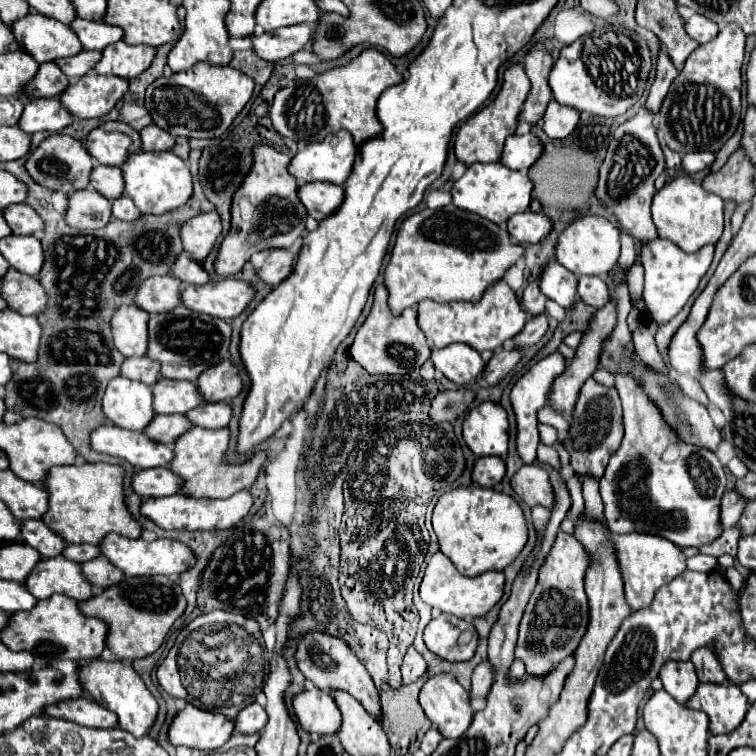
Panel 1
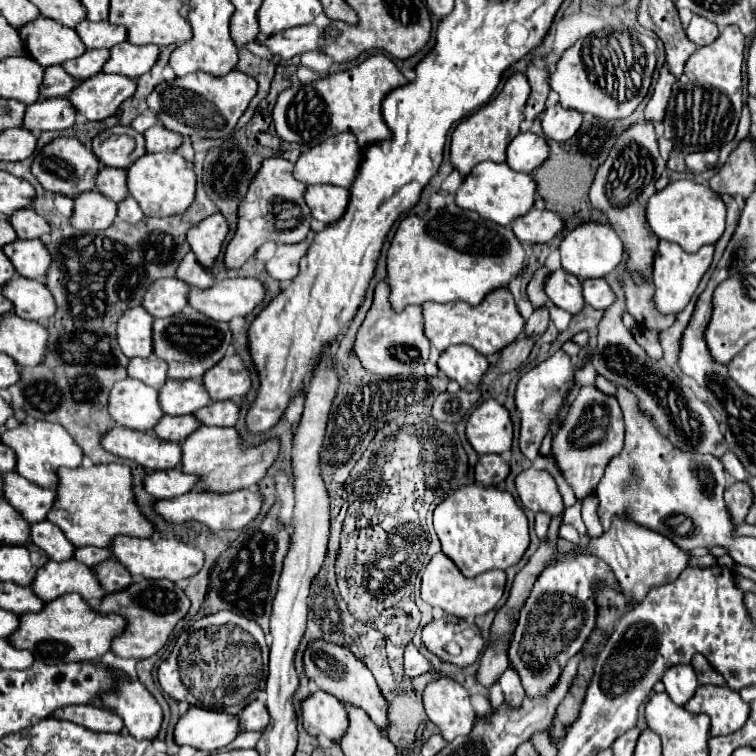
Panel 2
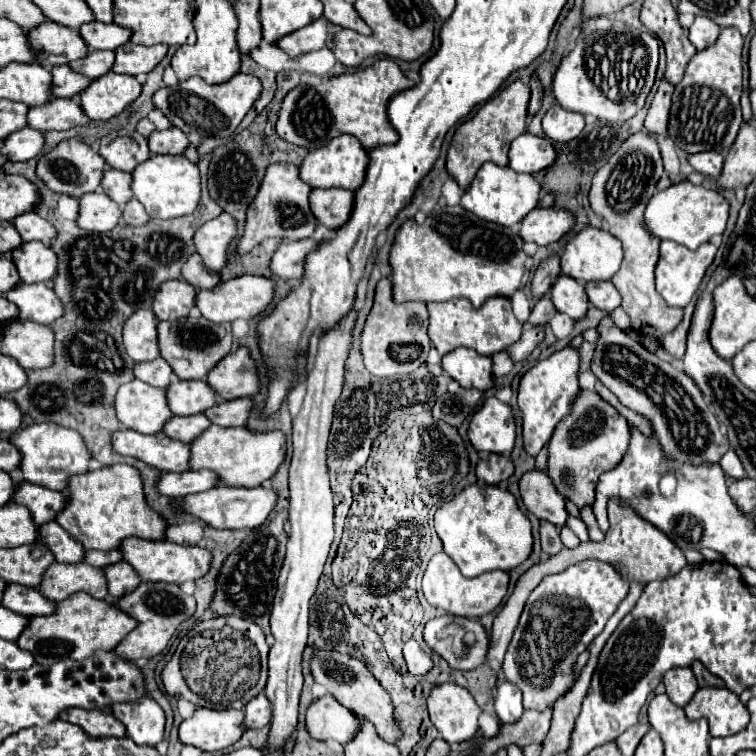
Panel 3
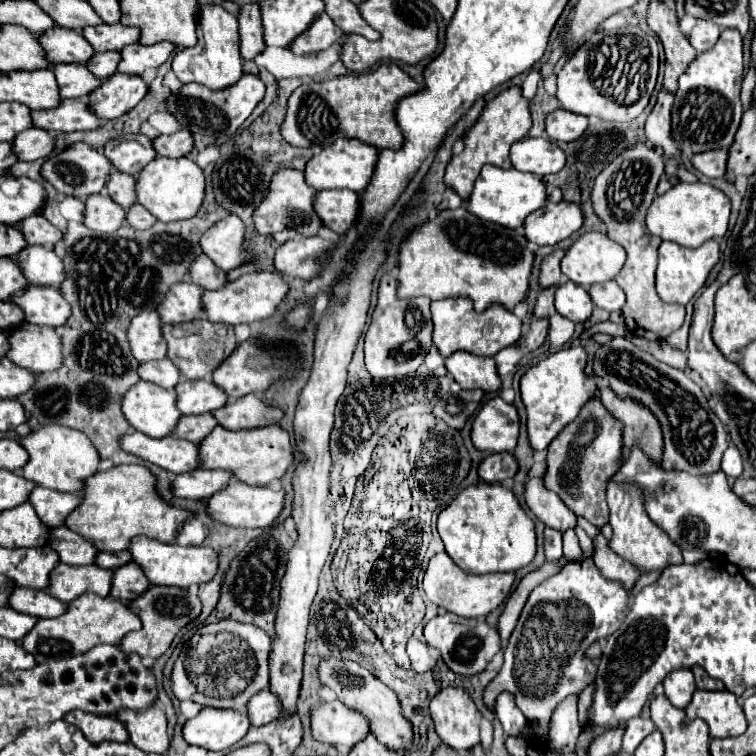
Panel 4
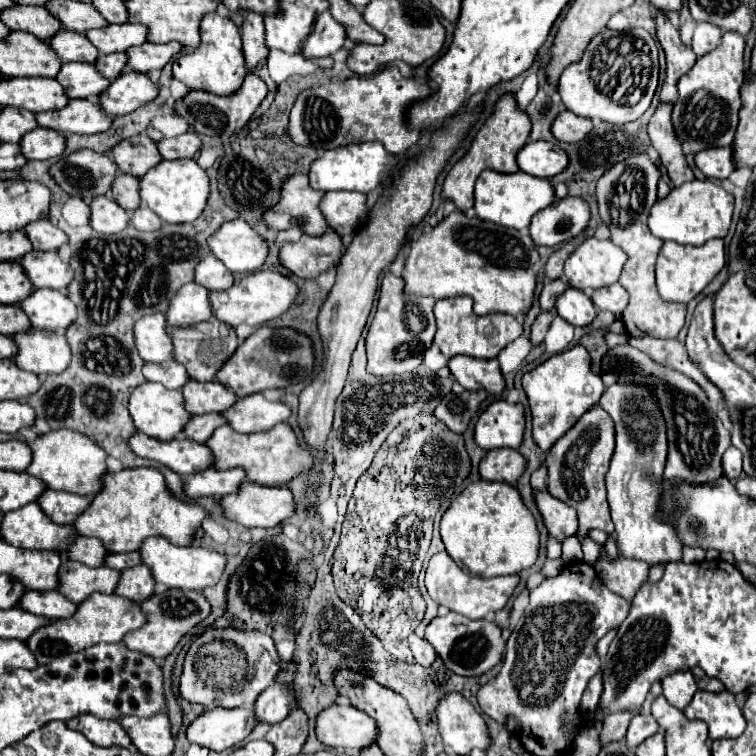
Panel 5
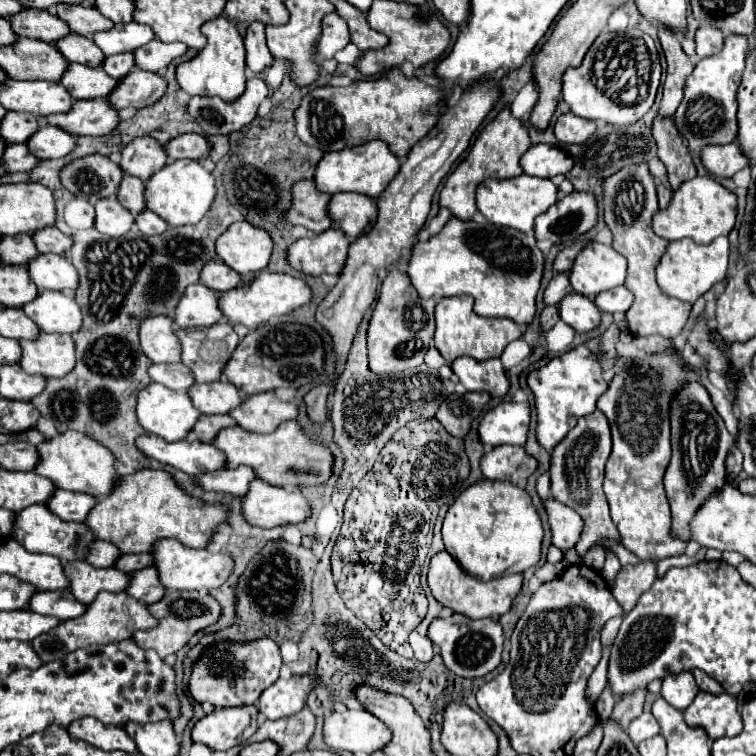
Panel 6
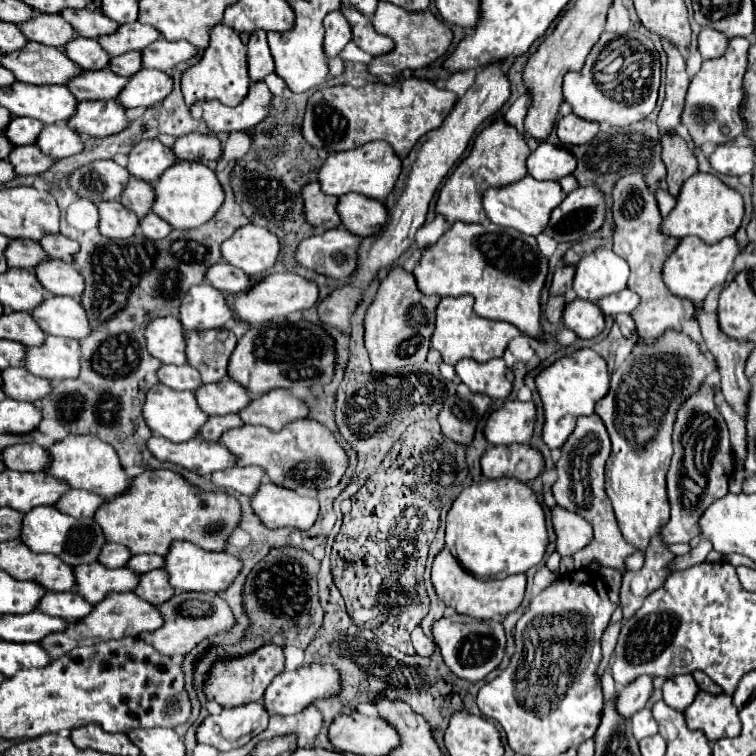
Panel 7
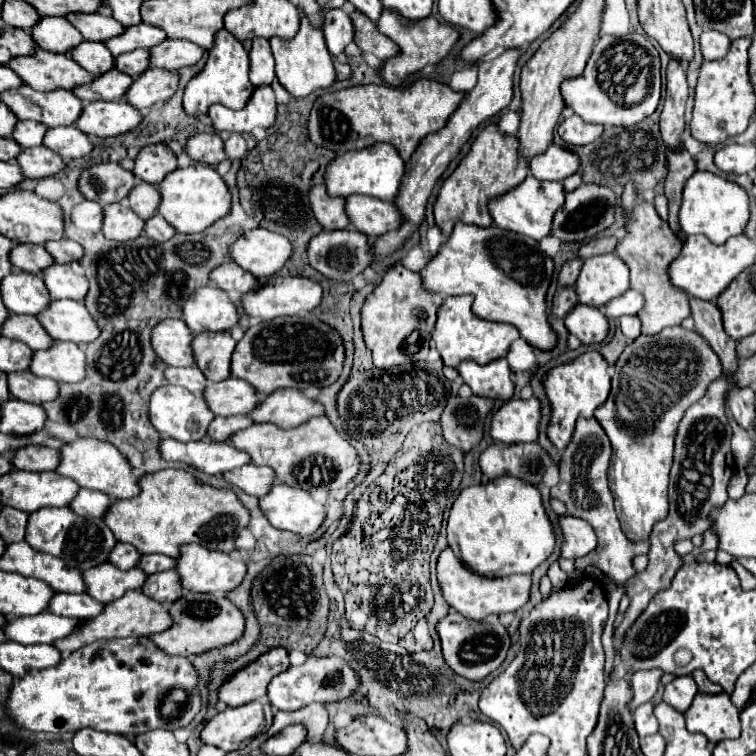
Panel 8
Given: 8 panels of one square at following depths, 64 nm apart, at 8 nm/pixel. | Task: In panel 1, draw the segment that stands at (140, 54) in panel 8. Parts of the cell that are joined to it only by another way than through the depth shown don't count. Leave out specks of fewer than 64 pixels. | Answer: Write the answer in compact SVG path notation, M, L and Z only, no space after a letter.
M82 50L80 54L76 54L72 58L56 60L56 64L70 80L76 80L76 78L82 78L84 74L88 74L98 64L100 56L102 56L100 50Z

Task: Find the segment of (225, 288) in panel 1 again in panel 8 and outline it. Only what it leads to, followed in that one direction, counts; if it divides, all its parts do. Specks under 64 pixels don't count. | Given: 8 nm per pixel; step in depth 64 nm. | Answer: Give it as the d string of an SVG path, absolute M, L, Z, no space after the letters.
M272 276L272 282L260 286L254 292L244 294L244 310L248 316L260 316L268 321L280 316L303 316L312 312L322 300L322 286L302 276Z

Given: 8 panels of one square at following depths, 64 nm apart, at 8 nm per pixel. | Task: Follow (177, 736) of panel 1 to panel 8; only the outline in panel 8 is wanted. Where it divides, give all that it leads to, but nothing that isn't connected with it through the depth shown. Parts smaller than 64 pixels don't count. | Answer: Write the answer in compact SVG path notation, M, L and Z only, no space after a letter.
M262 702L226 708L204 726L200 734L202 742L218 746L226 752L240 750L266 728L266 716L270 714Z

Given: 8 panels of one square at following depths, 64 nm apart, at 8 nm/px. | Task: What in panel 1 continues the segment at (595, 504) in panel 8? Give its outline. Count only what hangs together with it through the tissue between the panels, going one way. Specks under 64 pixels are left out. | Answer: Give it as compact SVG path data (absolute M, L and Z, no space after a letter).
M588 378L580 390L578 400L576 400L568 438L562 440L562 444L566 446L566 450L570 454L572 470L580 478L584 478L584 476L602 478L604 468L608 464L608 458L612 456L612 452L616 452L616 448L620 448L622 436L624 436L622 406L620 406L620 398L618 398L616 388L600 386L594 378Z

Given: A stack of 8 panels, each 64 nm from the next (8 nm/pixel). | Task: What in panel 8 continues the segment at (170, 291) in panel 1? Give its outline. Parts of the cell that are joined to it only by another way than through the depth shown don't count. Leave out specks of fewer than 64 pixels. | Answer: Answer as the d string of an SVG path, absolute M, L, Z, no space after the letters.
M216 286L198 288L184 306L184 322L194 334L224 332L240 322L236 304Z

